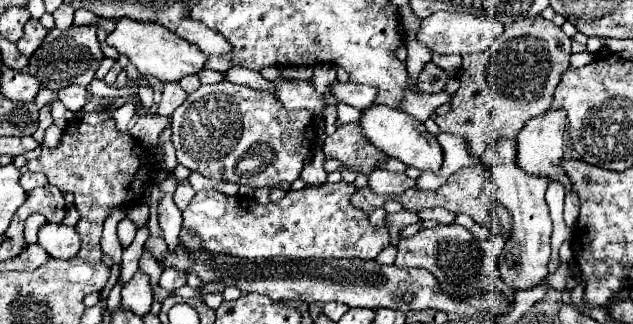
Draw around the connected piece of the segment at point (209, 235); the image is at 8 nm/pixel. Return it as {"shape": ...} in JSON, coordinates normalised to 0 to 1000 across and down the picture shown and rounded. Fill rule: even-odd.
{"shape":[[[543,556],[512,574],[483,574],[468,593],[452,593],[449,623],[427,623],[427,630],[408,630],[398,611],[382,617],[379,605],[357,605],[341,586],[319,586],[310,593],[310,605],[300,617],[297,642],[288,654],[291,710],[303,710],[316,741],[319,759],[332,778],[354,778],[367,790],[389,790],[395,802],[427,802],[433,790],[449,790],[455,802],[482,799],[555,799],[581,796],[591,802],[607,765],[616,753],[616,716],[613,704],[594,704],[585,691],[581,667],[575,667],[572,648],[553,636],[553,605],[562,593],[562,580]]]}

